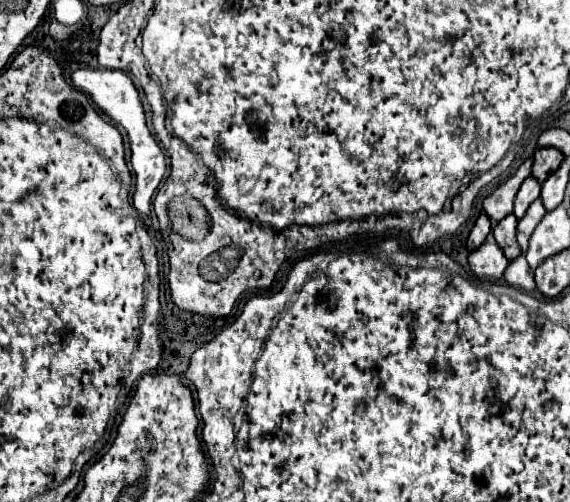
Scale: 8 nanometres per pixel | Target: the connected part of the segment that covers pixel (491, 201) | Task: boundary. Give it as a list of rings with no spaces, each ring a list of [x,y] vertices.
[[[526,159],[506,183],[502,183],[494,193],[490,193],[484,199],[484,211],[492,219],[492,225],[496,225],[500,219],[504,219],[506,215],[512,213],[514,197],[522,185],[522,181],[530,175],[530,169],[532,169],[532,159]]]

